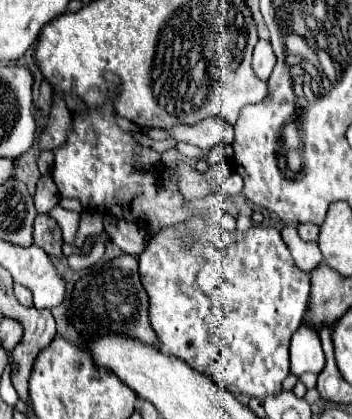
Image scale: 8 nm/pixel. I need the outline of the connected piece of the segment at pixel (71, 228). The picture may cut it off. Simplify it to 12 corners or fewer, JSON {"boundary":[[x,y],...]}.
{"boundary":[[55,206],[49,214],[63,228],[63,240],[75,246],[81,214]]}

